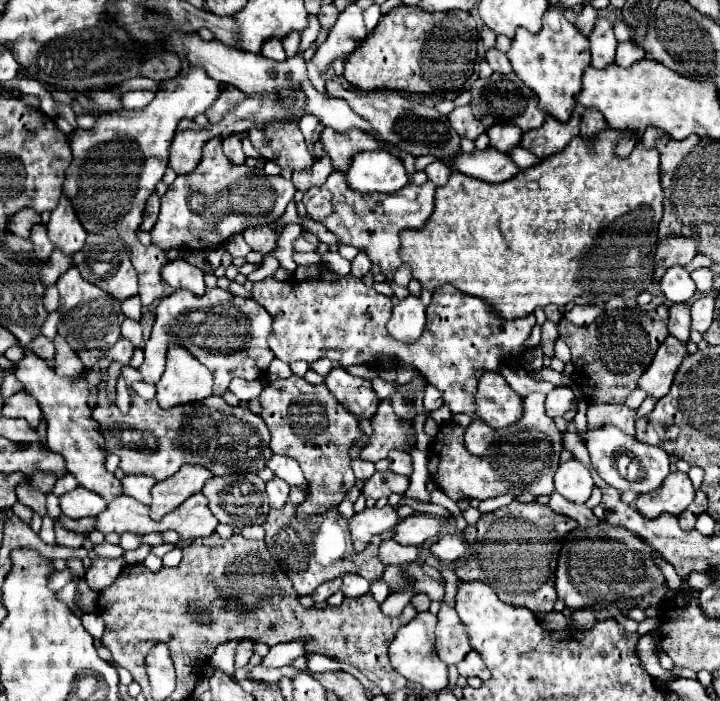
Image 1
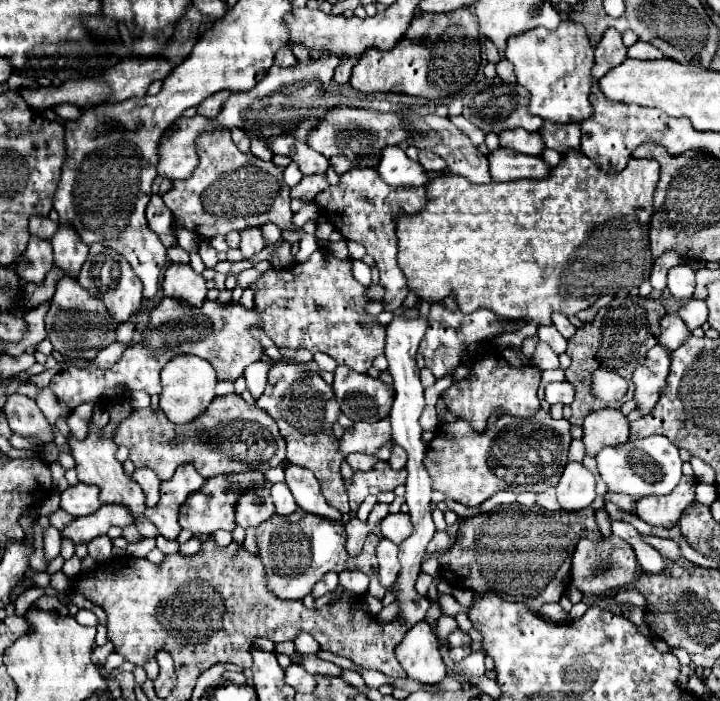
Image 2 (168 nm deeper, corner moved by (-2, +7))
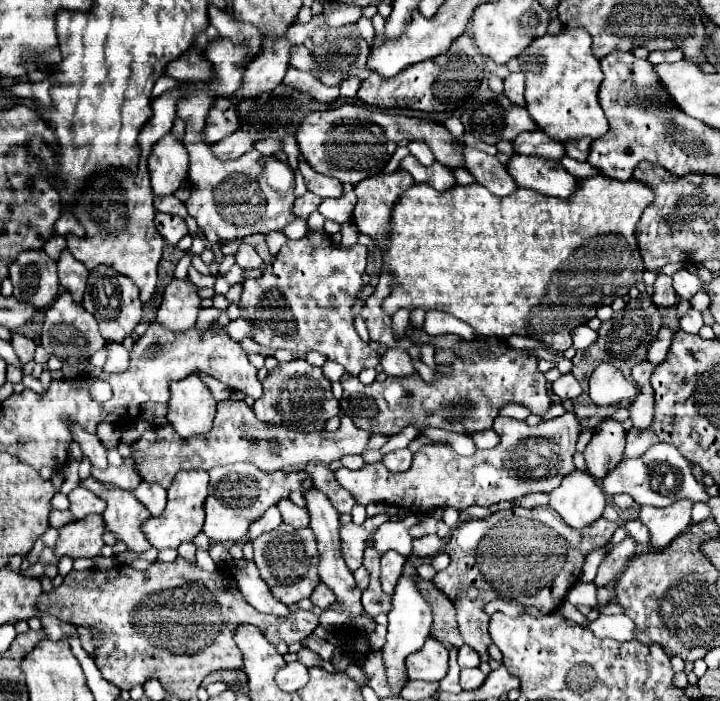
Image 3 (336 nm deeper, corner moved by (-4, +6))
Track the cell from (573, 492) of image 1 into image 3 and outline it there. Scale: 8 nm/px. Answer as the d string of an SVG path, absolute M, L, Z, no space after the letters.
M573 470L559 488L549 494L549 506L571 526L583 528L595 522L605 508L605 494L589 472Z

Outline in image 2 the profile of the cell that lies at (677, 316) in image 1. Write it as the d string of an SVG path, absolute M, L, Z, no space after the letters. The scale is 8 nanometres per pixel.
M675 313L665 315L661 319L661 337L659 337L659 343L663 345L663 349L675 351L679 345L683 345L687 335L689 335L689 331L685 329L685 323Z

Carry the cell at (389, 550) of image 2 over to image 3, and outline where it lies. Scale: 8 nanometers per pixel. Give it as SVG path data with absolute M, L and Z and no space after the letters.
M393 550L385 552L381 556L381 586L383 586L383 592L393 594L395 582L401 576L401 570L403 570L403 562L405 562L405 558L401 554L395 554Z

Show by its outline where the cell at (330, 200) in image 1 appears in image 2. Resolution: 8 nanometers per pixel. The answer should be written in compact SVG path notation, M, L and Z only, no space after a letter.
M351 169L349 173L345 173L339 181L339 185L335 187L327 187L325 191L321 191L315 197L315 203L321 207L323 215L335 225L335 229L349 241L357 241L361 245L365 245L367 253L375 259L377 269L379 269L379 277L381 277L381 287L385 289L383 295L383 309L385 311L397 311L407 295L407 281L405 275L401 273L401 269L397 267L397 239L395 239L395 219L399 215L415 215L419 213L419 209L425 207L427 203L427 195L425 195L425 187L389 187L375 169Z

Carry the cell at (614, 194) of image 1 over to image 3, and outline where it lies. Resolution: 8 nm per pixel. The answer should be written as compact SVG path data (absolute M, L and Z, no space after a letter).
M591 176L591 178L579 178L577 180L577 190L569 198L555 198L555 196L545 196L529 188L517 188L515 194L509 196L495 196L491 194L485 186L481 184L469 184L469 186L453 186L447 190L447 194L439 194L431 186L415 184L403 198L395 204L391 212L391 244L383 252L383 262L389 266L389 270L397 276L395 288L391 294L383 300L383 310L387 314L393 314L399 308L425 308L425 310L445 310L447 314L467 322L473 326L473 330L481 336L531 336L535 340L549 342L557 352L563 352L571 346L571 330L577 328L579 324L585 324L589 318L593 318L593 308L611 304L615 296L625 296L631 286L641 282L641 274L645 272L643 258L639 252L639 242L635 234L635 226L643 214L643 210L653 202L653 192L645 182L639 182L635 178L627 182L619 182L607 176Z

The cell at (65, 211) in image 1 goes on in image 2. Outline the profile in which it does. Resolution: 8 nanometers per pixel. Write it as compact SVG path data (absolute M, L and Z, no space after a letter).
M59 225L59 231L51 239L53 253L55 253L55 265L71 279L77 279L83 263L87 261L87 245L81 245L77 241L77 233L69 229L69 225Z

